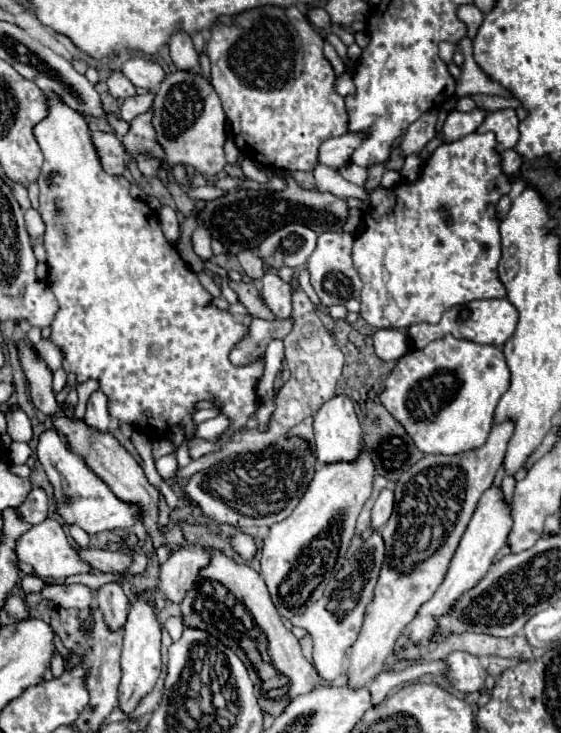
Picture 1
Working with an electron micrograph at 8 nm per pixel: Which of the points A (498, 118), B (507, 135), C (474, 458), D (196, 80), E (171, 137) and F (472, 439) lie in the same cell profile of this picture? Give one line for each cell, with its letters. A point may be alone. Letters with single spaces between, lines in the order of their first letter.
A B
C
D E
F

